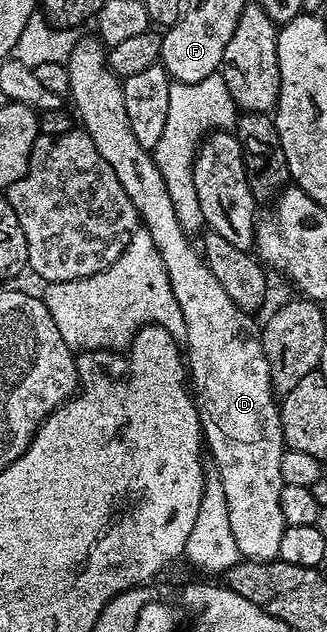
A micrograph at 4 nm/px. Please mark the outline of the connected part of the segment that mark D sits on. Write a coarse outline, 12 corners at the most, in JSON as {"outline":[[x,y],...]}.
{"outline":[[105,44],[66,62],[79,126],[182,309],[186,371],[245,560],[286,526],[257,324],[188,244]]}

